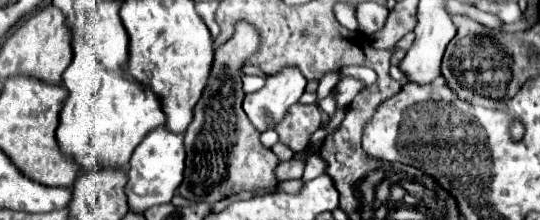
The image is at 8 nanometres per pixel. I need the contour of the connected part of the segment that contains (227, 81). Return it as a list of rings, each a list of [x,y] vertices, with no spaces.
[[[236,25],[236,33],[230,41],[216,49],[210,81],[202,99],[194,109],[194,121],[190,123],[186,145],[186,169],[180,185],[180,195],[204,203],[216,203],[224,197],[240,191],[256,191],[260,187],[274,187],[274,167],[278,157],[260,143],[260,131],[256,131],[242,109],[242,75],[240,67],[258,49],[258,31],[252,25]]]

